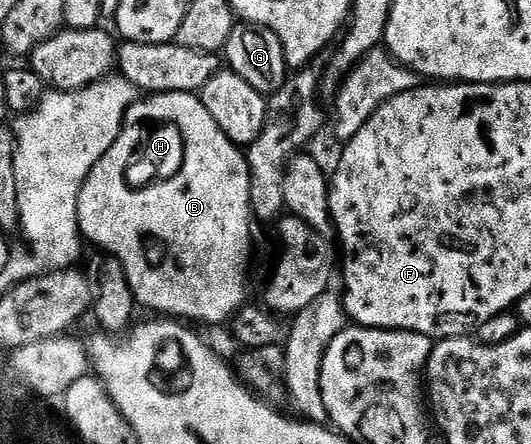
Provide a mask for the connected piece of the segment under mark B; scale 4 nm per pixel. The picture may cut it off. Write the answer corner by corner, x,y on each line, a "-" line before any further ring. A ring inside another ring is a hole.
162,92
159,94
148,94
143,98
137,99
136,103
124,115
124,124
120,128
120,133
114,142
114,146
110,146
110,150
106,150
106,154
102,154
102,158
96,163
94,170
90,170
90,174
84,180
84,185
78,198
78,220
80,222
80,231
85,241
92,243
93,240
98,247
105,248
108,251
107,255
111,259
116,260
124,267
124,276
128,279
132,297
134,297
141,309
149,308
152,314
159,314
164,318
179,318
184,322
197,320
200,324
227,325
232,317
235,316
236,311
243,308
249,299
247,272
248,259
252,256
252,224
254,225
254,217
252,215
252,207
250,206
248,157
242,151
241,145
235,144
230,138
226,138
226,134
220,129
218,122
214,122
214,118
210,118
210,110
206,110
206,106
201,102
199,95
191,92
-
150,118
175,121
176,124
183,126
185,135
188,136
188,165
185,167
182,175
176,176
176,180
172,180
172,184
164,184
164,188
152,188
152,192
128,192
128,188
124,188
124,163
127,161
131,139
134,135
139,135
138,126
149,121

